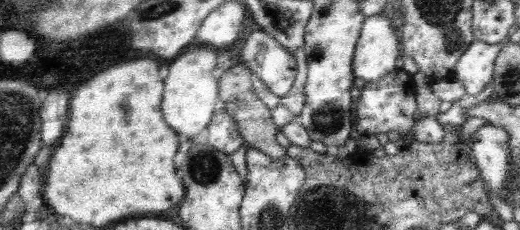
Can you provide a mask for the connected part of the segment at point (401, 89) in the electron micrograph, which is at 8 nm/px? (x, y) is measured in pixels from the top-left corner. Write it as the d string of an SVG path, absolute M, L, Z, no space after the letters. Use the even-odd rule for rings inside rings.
M395 69L379 81L365 82L361 90L355 111L356 131L361 134L387 133L397 131L401 137L412 133L415 141L423 143L441 143L445 128L435 118L421 117L415 102L415 82L405 70Z

